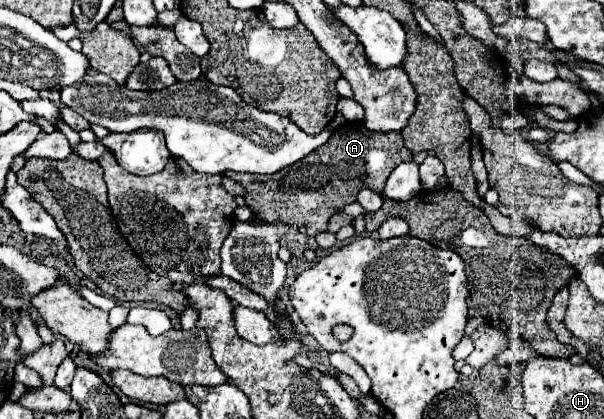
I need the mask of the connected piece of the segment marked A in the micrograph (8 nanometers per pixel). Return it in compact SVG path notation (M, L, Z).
M348 122L334 130L324 146L310 152L298 164L282 168L276 176L240 172L228 172L226 176L242 184L246 206L250 206L256 218L288 222L294 228L304 228L308 236L316 236L326 230L332 214L342 212L346 204L356 200L362 188L382 192L390 172L404 160L412 160L412 154L404 148L400 132L370 132L362 122Z

